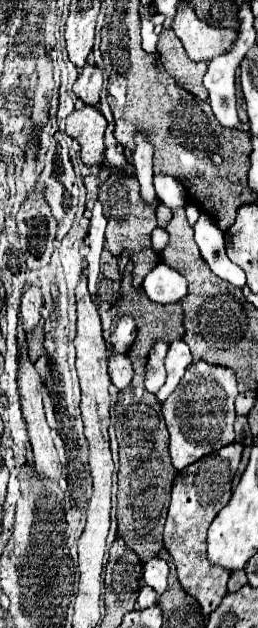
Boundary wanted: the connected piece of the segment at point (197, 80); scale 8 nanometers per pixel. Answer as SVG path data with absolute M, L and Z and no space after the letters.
M162 29L160 41L158 41L158 55L160 55L164 69L176 79L176 83L180 87L184 87L186 91L190 91L198 99L208 97L208 93L202 85L202 77L206 73L206 63L192 61L186 55L180 39L174 35L172 29Z

